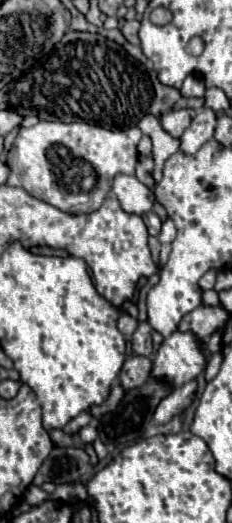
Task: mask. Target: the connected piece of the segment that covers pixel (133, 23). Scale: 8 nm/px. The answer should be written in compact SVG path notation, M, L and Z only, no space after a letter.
M129 20L129 22L125 22L125 26L123 26L123 36L131 42L131 44L139 44L139 38L137 38L137 32L139 32L139 20Z

